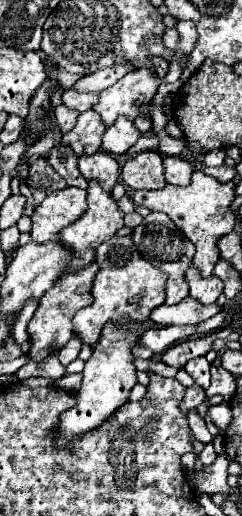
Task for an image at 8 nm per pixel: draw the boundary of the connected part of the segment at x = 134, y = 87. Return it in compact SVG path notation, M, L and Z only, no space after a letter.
M133 70L129 76L123 76L117 84L101 92L99 102L93 106L93 110L107 126L113 124L117 116L135 120L139 116L139 110L133 106L133 102L141 98L141 104L147 104L155 96L159 84L161 80L157 80L151 70Z

